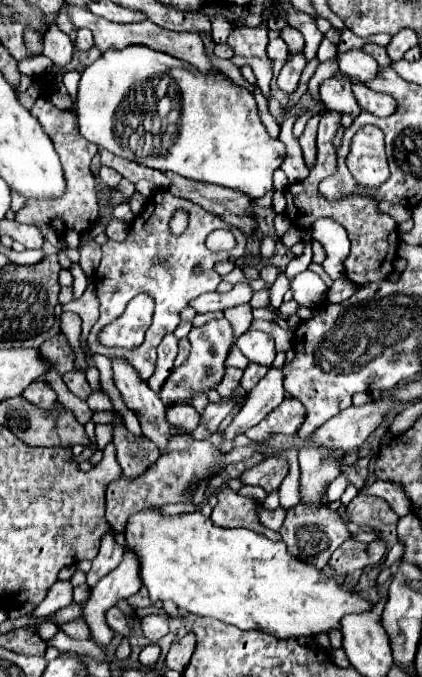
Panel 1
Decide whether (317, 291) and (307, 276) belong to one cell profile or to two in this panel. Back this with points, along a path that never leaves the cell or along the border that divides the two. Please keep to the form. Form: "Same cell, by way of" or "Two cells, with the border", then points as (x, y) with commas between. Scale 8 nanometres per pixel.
Same cell, by way of (311, 284)

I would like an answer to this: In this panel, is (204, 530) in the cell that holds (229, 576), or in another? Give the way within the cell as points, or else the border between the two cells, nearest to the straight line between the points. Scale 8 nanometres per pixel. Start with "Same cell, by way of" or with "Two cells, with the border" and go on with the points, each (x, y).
Same cell, by way of (206, 546)

